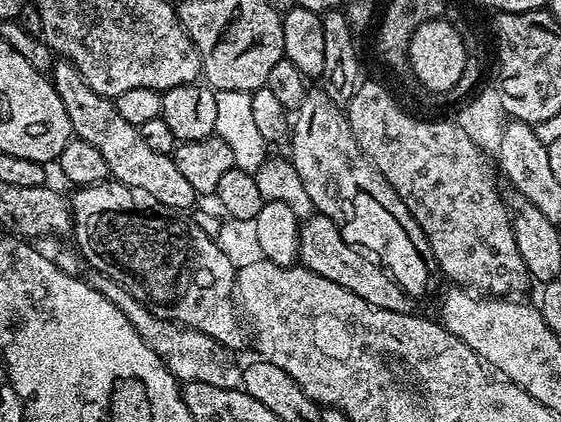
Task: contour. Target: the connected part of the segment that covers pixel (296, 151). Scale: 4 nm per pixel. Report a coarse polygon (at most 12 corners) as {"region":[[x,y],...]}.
{"region":[[310,87],[289,159],[314,211],[338,224],[349,197],[380,201],[431,258],[423,228],[363,154],[348,115]]}

